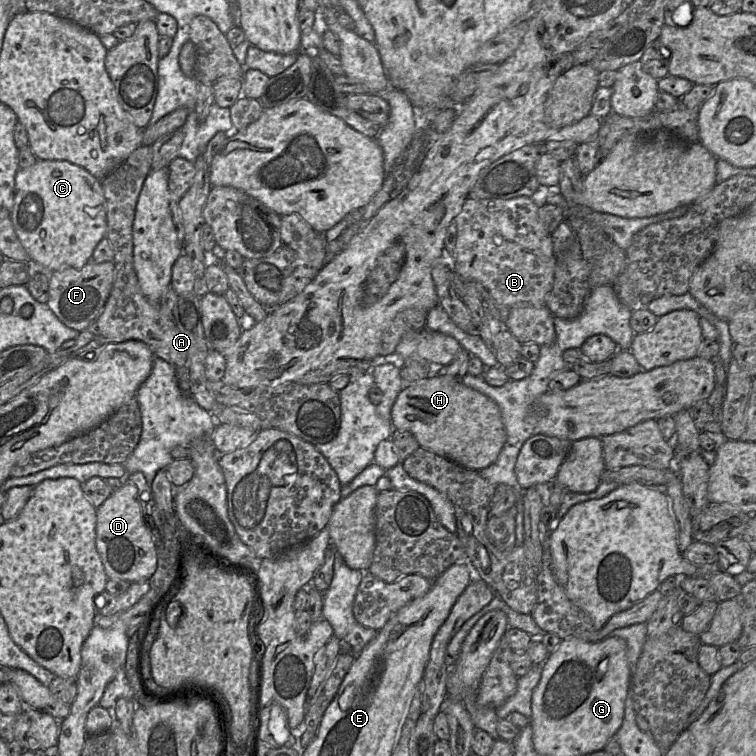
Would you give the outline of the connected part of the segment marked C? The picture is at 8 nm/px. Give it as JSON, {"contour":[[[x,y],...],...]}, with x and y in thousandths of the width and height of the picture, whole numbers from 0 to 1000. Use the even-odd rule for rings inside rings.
{"contour":[[[49,210],[46,217],[33,224],[24,224],[20,233],[20,262],[19,270],[13,279],[15,292],[19,306],[33,328],[40,348],[54,357],[63,361],[79,357],[85,353],[108,354],[122,343],[122,336],[128,323],[140,313],[142,307],[142,270],[138,259],[134,239],[127,237],[110,221],[97,217],[86,212],[54,212]]]}

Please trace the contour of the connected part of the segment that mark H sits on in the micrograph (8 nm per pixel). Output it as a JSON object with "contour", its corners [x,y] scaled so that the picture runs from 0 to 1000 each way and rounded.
{"contour":[[[573,496],[537,508],[519,537],[517,560],[522,569],[546,574],[557,593],[627,623],[652,614],[671,581],[659,536],[595,497]]]}

